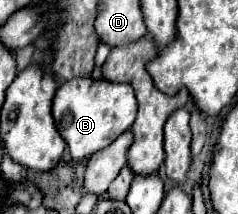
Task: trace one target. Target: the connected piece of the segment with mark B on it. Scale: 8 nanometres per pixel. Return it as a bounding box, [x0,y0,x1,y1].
[52,77,136,161]

